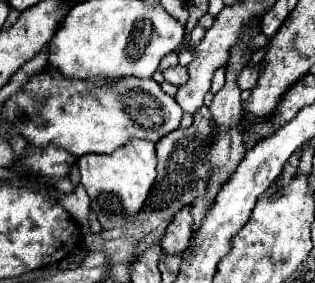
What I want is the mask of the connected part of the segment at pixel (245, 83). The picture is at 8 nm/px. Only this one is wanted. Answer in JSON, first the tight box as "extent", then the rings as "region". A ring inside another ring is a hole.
{"extent":[237,63,261,89],"region":[[[261,63],[251,65],[251,67],[245,67],[245,69],[241,71],[241,77],[239,77],[237,83],[241,85],[241,89],[253,89],[253,87],[257,85],[259,73],[261,73]]]}

